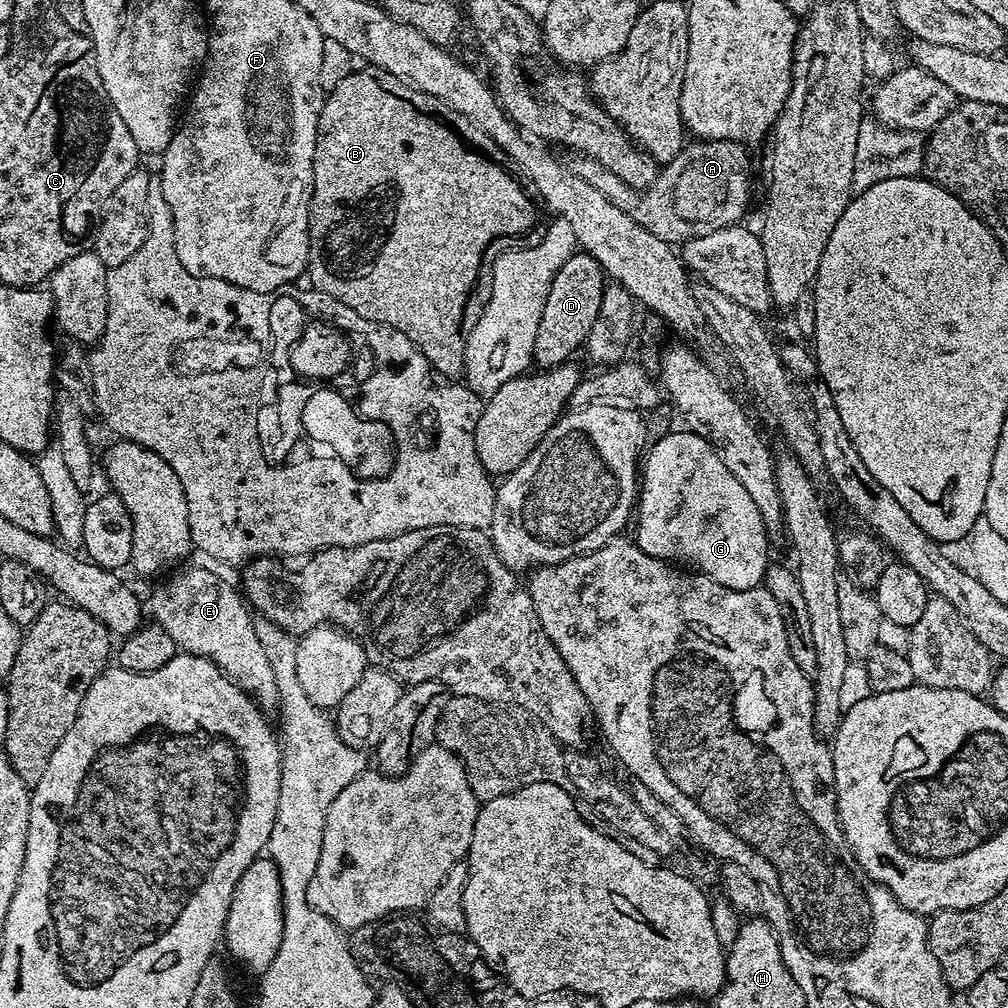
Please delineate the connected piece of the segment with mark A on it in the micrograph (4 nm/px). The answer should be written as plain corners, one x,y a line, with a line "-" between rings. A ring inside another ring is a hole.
700,140
685,143
669,164
657,171
656,180
646,194
637,193
621,179
616,179
606,166
585,157
576,172
595,186
610,202
636,220
651,234
673,246
683,245
693,236
705,236
719,228
730,228
741,223
748,208
748,156
745,145
733,140
-
692,198
714,198
714,206
694,206

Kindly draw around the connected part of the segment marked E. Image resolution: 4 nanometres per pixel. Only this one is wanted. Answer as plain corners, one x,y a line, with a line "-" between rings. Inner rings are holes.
183,568
173,571
173,576
165,584
153,590
151,619
174,638
181,653
201,656
217,664
229,680
239,684
261,705
275,705
278,693
274,670
270,668
262,642
254,632
254,616
241,593
237,589
236,593
222,577
215,576
208,568

